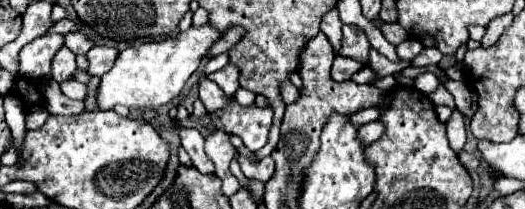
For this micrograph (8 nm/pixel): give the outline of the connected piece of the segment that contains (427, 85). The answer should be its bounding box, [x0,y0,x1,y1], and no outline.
[414,71,440,95]

